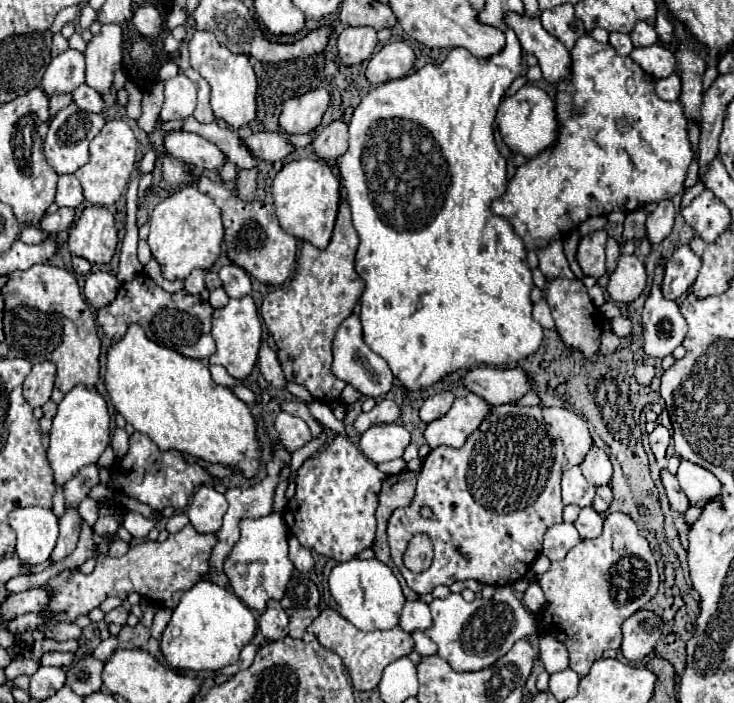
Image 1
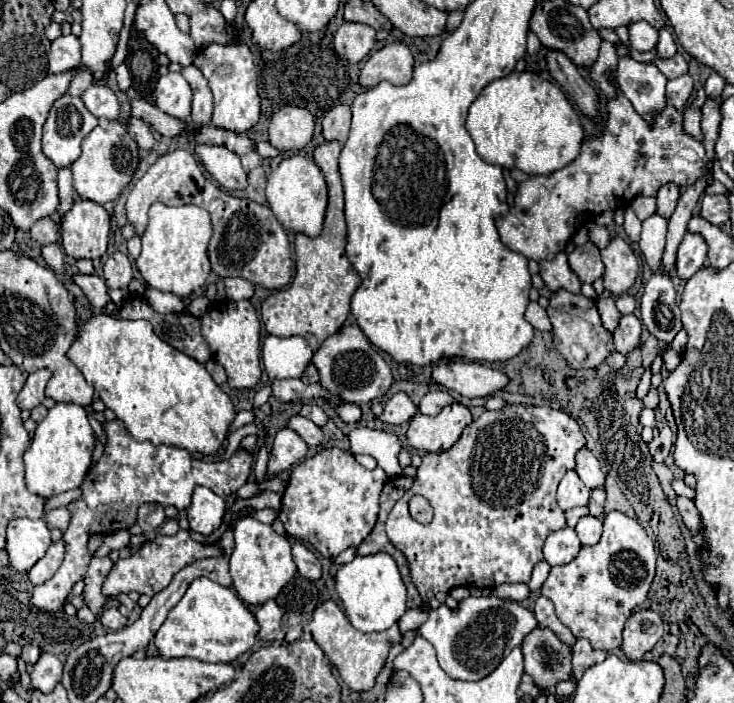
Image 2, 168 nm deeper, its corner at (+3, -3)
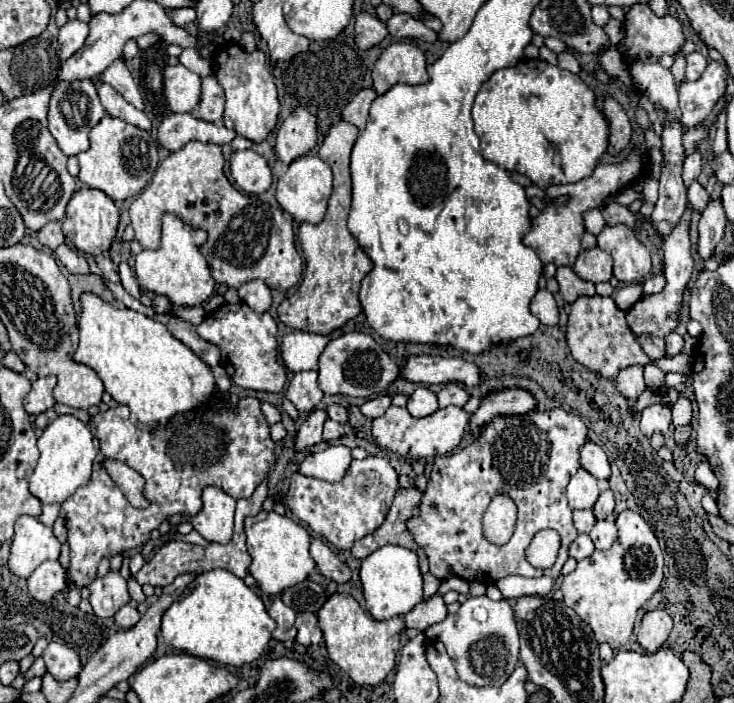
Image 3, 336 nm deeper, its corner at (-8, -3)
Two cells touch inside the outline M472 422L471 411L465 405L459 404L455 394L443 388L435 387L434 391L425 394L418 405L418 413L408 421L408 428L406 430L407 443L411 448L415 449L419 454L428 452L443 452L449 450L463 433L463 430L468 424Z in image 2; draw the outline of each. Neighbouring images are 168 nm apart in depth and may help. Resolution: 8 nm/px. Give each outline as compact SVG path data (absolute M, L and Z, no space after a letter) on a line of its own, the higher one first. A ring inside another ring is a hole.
M435 387L434 391L425 394L418 405L418 413L427 416L436 416L447 405L456 400L455 394L443 388Z
M457 399L453 404L445 406L436 416L427 416L416 413L410 421L406 430L407 443L419 454L428 452L443 452L449 450L463 433L463 430L472 422L471 411L465 405L459 404Z

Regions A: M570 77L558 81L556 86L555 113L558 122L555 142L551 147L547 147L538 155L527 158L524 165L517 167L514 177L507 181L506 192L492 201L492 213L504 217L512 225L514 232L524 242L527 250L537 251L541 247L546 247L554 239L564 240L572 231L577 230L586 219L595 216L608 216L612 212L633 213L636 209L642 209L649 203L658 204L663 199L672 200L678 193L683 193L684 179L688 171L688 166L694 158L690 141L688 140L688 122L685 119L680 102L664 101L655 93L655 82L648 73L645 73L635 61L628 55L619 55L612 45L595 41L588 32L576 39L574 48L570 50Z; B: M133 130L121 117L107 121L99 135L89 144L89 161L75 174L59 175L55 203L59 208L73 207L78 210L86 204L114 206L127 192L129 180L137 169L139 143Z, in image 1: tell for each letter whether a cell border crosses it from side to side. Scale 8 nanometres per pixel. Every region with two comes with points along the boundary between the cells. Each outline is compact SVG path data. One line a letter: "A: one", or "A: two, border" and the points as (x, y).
A: one
B: two, border (75, 174), (80, 183), (85, 202)

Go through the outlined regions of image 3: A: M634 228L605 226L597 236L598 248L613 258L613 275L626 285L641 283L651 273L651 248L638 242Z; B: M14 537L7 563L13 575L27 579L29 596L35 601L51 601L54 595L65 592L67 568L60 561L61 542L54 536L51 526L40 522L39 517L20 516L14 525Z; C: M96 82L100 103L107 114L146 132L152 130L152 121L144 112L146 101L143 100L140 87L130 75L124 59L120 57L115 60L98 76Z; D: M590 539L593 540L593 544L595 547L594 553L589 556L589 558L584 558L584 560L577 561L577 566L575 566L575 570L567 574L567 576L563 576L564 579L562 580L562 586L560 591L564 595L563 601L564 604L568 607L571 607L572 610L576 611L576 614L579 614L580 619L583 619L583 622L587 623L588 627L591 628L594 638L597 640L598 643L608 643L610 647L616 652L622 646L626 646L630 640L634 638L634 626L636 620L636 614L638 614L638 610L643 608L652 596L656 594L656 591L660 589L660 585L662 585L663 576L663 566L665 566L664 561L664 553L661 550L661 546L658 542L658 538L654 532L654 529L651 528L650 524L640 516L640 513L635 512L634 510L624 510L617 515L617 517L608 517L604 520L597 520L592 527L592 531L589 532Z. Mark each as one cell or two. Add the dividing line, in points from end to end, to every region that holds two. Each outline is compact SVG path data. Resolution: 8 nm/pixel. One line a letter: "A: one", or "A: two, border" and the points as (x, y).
A: one
B: two, border (56, 560), (46, 559), (26, 578)
C: two, border (98, 84), (106, 83), (111, 85), (125, 99), (143, 111)
D: two, border (615, 517), (615, 540), (604, 550), (595, 549)

